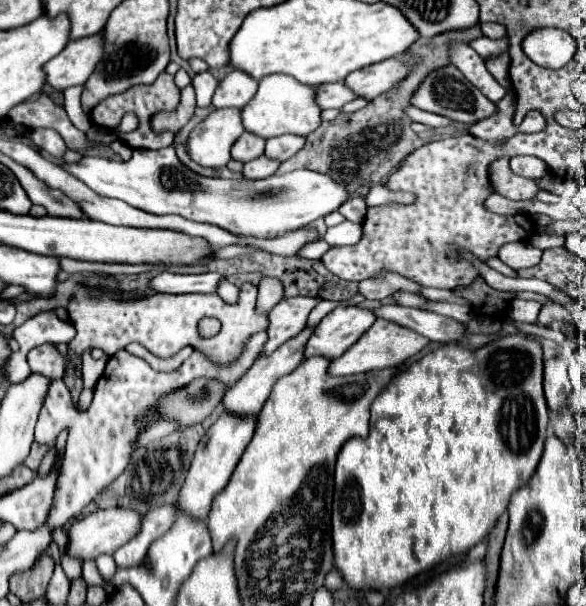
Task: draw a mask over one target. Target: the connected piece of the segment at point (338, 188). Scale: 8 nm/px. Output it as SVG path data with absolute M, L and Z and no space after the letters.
M170 145L166 149L158 149L158 151L134 149L130 161L112 161L112 159L104 159L104 157L82 157L74 165L64 165L64 169L74 173L78 179L82 179L92 191L96 191L102 197L120 199L136 209L142 209L142 211L154 213L154 215L180 215L190 221L210 223L210 225L216 225L238 237L272 239L272 237L286 235L290 231L302 229L304 225L316 221L318 217L326 217L328 213L336 211L348 199L346 187L334 183L334 179L330 179L328 175L316 173L310 169L298 169L298 171L292 171L286 175L272 175L262 181L250 181L246 177L232 179L232 181L230 179L228 181L226 179L208 179L208 177L196 175L194 171L184 167L174 153L174 145Z

